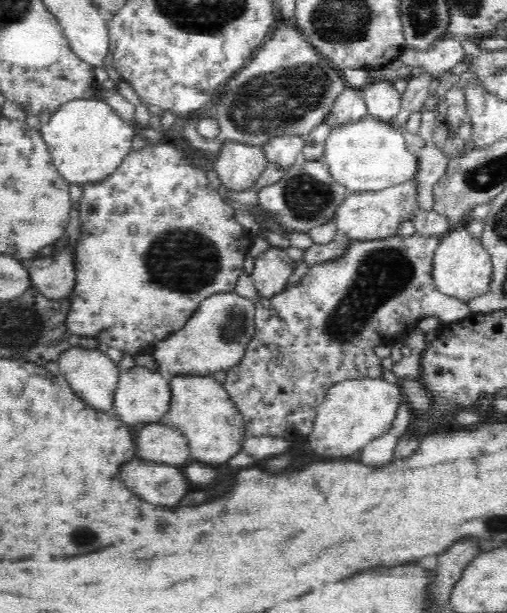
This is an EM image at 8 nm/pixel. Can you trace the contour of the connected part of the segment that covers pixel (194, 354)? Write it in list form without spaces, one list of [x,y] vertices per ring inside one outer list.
[[[218,291],[200,301],[184,326],[166,340],[154,343],[154,362],[167,378],[176,376],[212,376],[218,370],[236,366],[255,333],[255,303],[234,293]]]

